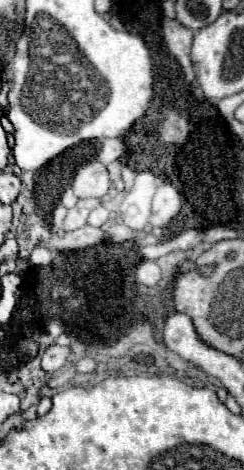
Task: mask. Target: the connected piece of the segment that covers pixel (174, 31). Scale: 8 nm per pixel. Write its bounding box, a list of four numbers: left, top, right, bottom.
[163,18,195,86]

